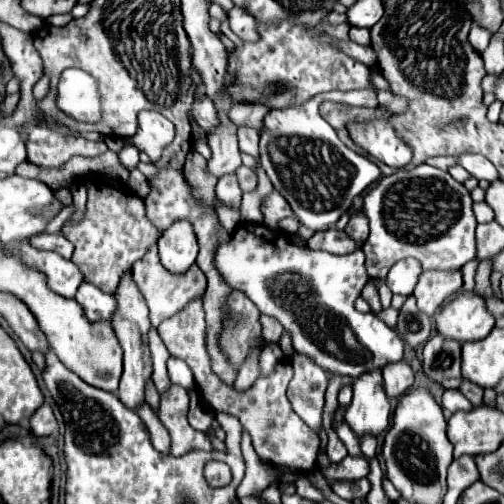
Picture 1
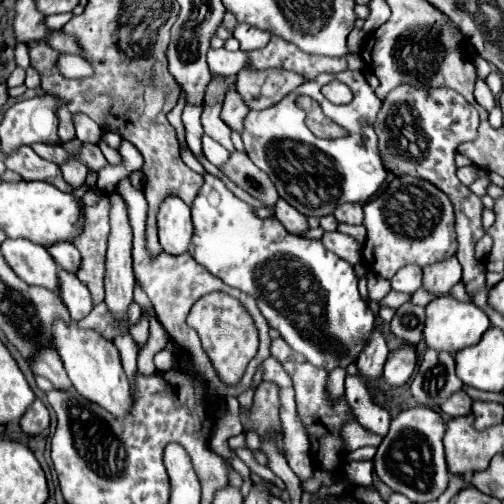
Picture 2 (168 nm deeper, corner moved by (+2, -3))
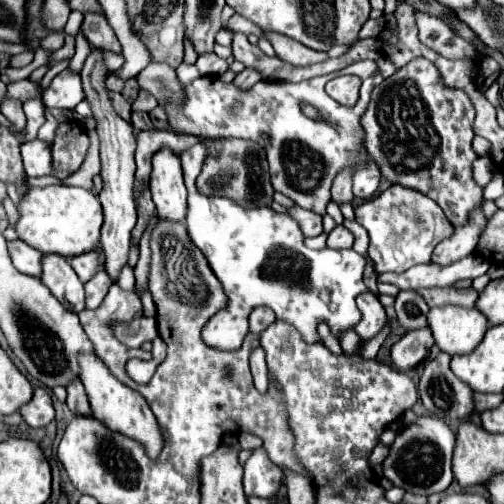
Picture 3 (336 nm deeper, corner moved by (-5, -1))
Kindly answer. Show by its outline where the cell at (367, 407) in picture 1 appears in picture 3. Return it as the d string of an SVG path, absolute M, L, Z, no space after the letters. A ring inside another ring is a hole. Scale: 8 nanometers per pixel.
M371 292L359 294L357 306L359 306L359 312L361 312L361 320L353 326L353 330L359 334L359 338L371 340L387 322L385 308L377 300L377 296L371 294Z

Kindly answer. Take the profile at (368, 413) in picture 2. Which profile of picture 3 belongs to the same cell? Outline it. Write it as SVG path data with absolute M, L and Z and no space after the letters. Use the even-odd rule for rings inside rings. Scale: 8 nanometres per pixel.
M343 330L345 334L341 334L341 338L339 338L339 344L341 344L341 348L343 348L343 352L347 352L347 354L353 354L353 352L357 352L357 348L359 348L359 344L361 344L361 338L351 330Z

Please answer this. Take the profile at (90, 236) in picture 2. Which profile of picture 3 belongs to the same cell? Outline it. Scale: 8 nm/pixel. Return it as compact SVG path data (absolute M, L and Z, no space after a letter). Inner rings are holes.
M101 268L99 274L85 284L85 294L87 294L85 306L87 306L87 308L97 308L97 306L103 302L109 286L111 286L111 278L109 278L109 274L105 272L105 268Z

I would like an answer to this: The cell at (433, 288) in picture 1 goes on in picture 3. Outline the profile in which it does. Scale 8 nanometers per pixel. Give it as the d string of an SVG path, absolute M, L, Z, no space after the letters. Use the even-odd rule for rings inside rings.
M481 206L479 210L471 210L471 218L467 218L467 226L457 226L449 238L445 238L443 242L439 242L439 246L435 246L433 262L447 266L455 260L461 260L463 256L469 256L479 242L479 234L483 232L485 222L487 218Z

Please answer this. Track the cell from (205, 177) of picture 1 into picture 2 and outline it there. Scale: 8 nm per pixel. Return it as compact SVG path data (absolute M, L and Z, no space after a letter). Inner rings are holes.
M182 92L182 96L180 96L180 100L178 100L178 106L168 114L168 122L174 126L180 146L186 148L186 140L184 140L184 124L182 124L182 118L180 118L180 116L182 116L182 110L184 110L184 92Z

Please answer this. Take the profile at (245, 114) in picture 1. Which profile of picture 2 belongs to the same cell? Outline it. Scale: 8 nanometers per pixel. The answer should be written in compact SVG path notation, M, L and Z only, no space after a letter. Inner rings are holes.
M242 68L236 76L236 92L242 96L250 110L264 110L274 102L280 102L288 92L300 86L304 80L298 74L284 70L252 72Z

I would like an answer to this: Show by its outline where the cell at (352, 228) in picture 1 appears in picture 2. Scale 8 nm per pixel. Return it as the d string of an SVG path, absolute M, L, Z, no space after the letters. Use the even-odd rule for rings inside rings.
M342 204L340 208L336 208L334 212L334 218L338 222L344 222L344 224L354 224L354 226L360 226L362 224L362 218L364 212L362 212L362 204Z

